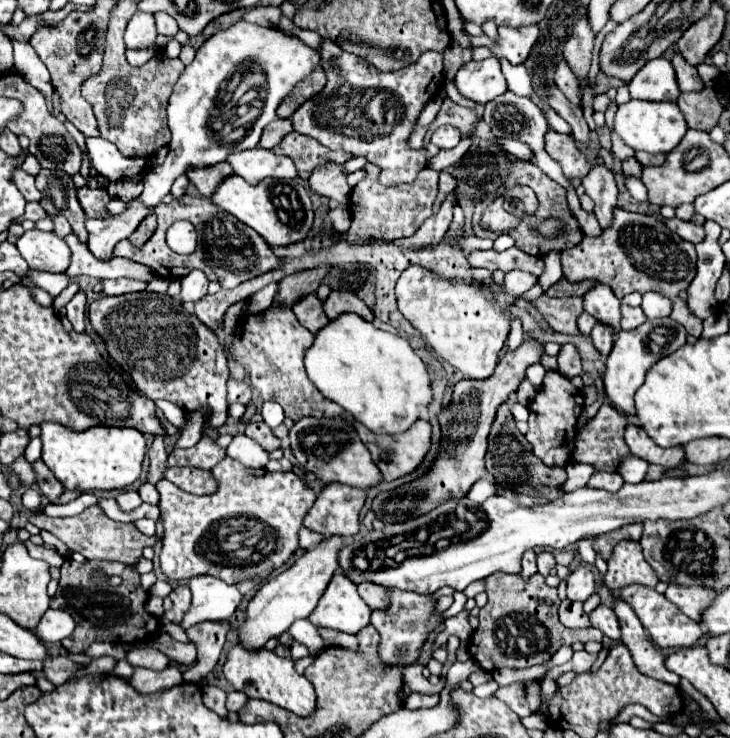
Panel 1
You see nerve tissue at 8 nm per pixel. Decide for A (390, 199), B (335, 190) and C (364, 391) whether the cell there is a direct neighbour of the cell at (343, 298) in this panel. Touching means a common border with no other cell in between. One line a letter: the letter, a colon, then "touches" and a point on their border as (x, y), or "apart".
A: apart
B: apart
C: touches (352, 312)

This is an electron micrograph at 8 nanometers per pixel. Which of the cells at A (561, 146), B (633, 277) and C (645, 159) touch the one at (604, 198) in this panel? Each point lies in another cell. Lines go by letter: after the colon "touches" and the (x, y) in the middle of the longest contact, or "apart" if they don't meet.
A: touches (588, 171)
B: touches (612, 220)
C: apart

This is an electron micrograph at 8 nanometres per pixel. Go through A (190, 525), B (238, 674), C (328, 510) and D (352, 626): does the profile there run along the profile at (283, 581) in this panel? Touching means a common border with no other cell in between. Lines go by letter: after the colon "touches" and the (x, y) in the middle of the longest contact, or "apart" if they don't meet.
A: touches (272, 575)
B: touches (249, 649)
C: touches (334, 536)
D: touches (321, 594)

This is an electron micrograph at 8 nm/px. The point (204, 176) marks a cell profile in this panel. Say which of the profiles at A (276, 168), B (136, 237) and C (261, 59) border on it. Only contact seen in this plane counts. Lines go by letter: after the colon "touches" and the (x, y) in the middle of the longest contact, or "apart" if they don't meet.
A: touches (230, 165)
B: apart
C: touches (204, 165)

